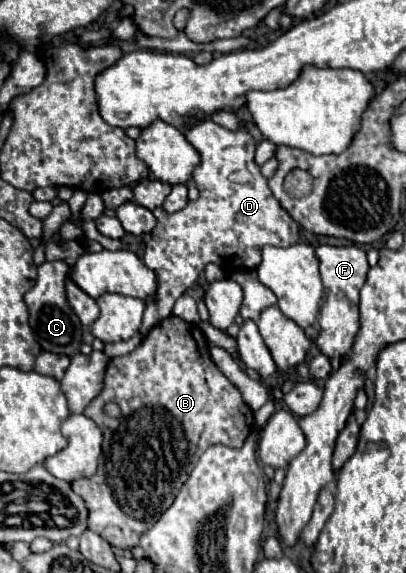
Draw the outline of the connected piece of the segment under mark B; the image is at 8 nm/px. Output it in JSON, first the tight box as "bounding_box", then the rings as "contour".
{"bounding_box":[72,316,254,550],"contour":[[[168,316],[164,318],[162,322],[158,322],[158,326],[154,326],[148,336],[144,338],[144,342],[130,354],[124,354],[124,356],[118,356],[118,358],[112,358],[110,364],[108,364],[108,370],[106,370],[106,378],[104,378],[104,388],[102,392],[94,398],[94,402],[90,402],[90,406],[84,410],[84,414],[104,414],[102,408],[106,402],[116,402],[122,410],[122,416],[120,418],[108,418],[104,416],[100,422],[104,426],[104,444],[102,444],[102,450],[104,450],[104,470],[102,472],[96,472],[92,478],[82,478],[82,480],[74,480],[72,482],[72,490],[84,498],[88,510],[90,510],[90,516],[88,516],[88,528],[94,530],[96,534],[100,534],[106,542],[110,542],[110,546],[116,546],[116,548],[122,548],[122,550],[132,550],[138,546],[138,540],[140,536],[148,530],[148,526],[152,526],[160,514],[152,512],[152,510],[168,510],[170,504],[174,502],[176,494],[180,492],[182,484],[188,480],[188,474],[190,474],[190,458],[196,454],[196,448],[198,448],[198,438],[206,426],[206,422],[210,418],[226,418],[226,444],[230,448],[240,448],[244,444],[244,440],[248,438],[250,430],[254,428],[254,420],[252,420],[252,412],[250,408],[244,404],[244,414],[242,414],[242,394],[240,390],[228,382],[228,378],[218,370],[218,366],[212,362],[210,358],[210,352],[208,352],[208,342],[206,342],[206,336],[202,334],[202,330],[196,326],[196,324],[190,324],[190,322],[184,322],[182,318],[178,316]]]}

